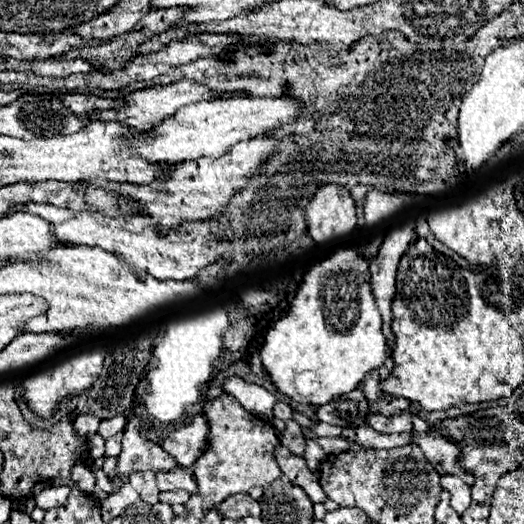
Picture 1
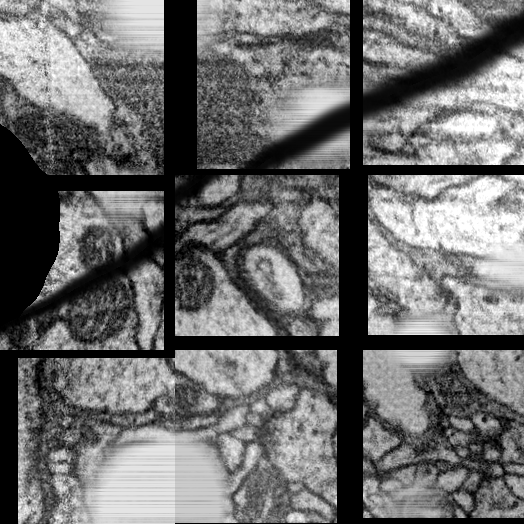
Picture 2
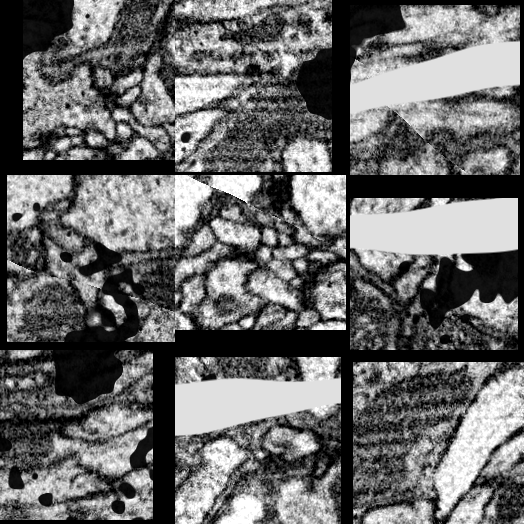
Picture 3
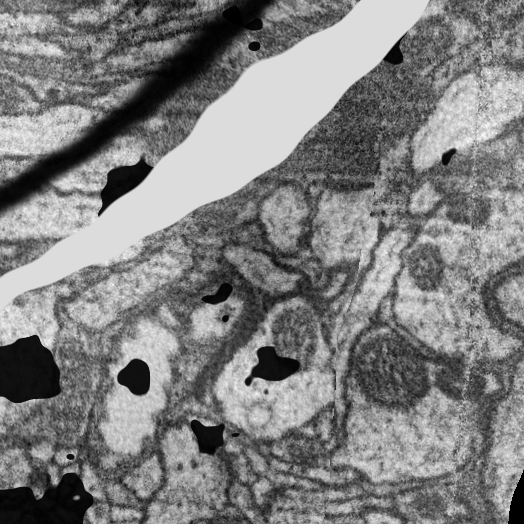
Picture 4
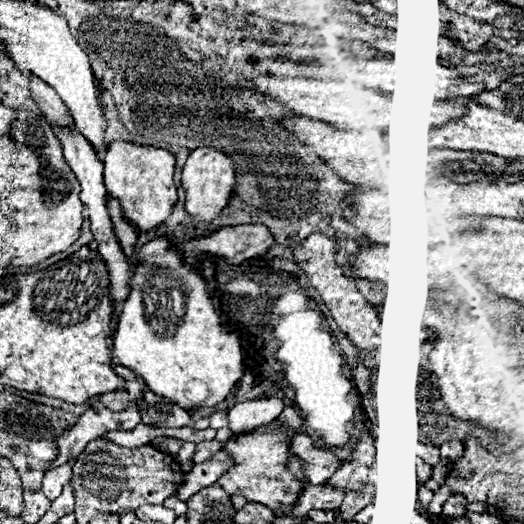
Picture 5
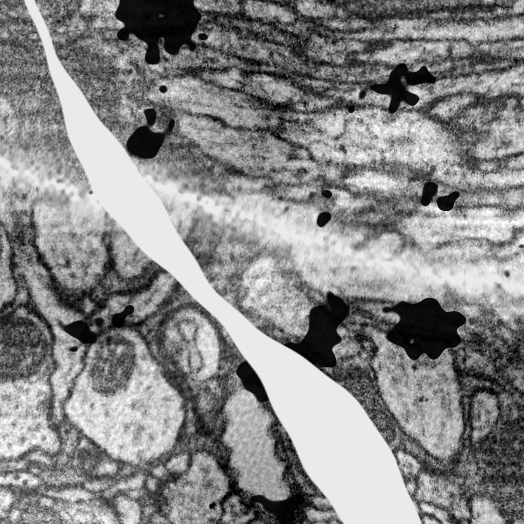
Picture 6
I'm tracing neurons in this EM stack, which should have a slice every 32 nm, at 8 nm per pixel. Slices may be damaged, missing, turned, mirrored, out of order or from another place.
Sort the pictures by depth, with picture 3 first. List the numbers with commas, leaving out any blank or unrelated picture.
3, 5, 1, 4, 2, 6

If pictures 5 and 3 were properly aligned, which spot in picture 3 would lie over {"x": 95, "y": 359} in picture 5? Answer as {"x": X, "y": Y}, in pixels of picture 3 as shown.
{"x": 89, "y": 200}

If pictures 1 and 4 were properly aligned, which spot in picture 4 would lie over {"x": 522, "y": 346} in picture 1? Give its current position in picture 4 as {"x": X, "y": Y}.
{"x": 473, "y": 429}

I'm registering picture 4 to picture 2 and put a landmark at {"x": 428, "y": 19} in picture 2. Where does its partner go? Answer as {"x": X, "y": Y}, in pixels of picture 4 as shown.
{"x": 145, "y": 11}

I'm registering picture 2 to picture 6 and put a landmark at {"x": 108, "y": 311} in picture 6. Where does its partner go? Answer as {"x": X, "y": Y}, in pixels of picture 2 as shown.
{"x": 188, "y": 242}

